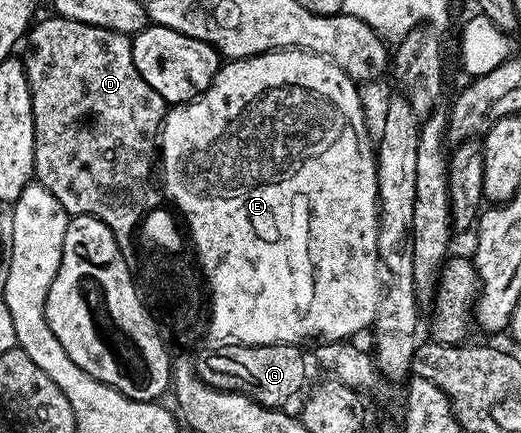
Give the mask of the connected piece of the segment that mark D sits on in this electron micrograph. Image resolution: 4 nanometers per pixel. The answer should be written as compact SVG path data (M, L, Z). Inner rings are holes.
M52 17L52 18L53 18L53 19L45 19L45 20L43 20L43 21L42 21L42 23L40 23L40 21L37 21L37 22L34 22L34 23L33 23L33 24L32 24L32 27L31 27L31 30L30 30L30 31L29 31L29 32L28 32L28 35L27 35L27 44L28 44L28 43L29 43L29 52L27 52L27 53L26 53L26 55L23 55L23 62L24 62L24 65L25 65L25 76L26 76L26 77L27 77L27 81L28 81L28 82L29 82L29 92L30 92L30 93L31 93L31 101L32 101L32 119L33 119L33 140L34 140L34 141L35 141L35 147L36 147L36 151L35 151L35 157L34 157L34 158L33 158L33 165L34 165L34 168L35 168L35 179L36 179L36 182L39 182L39 183L42 183L42 185L43 185L43 186L44 186L44 187L45 187L45 188L47 188L47 190L48 190L48 191L50 191L50 192L51 192L51 193L52 193L52 194L53 194L53 195L54 195L54 196L55 196L55 198L56 198L56 199L57 199L57 200L58 200L58 201L59 201L59 205L63 205L63 209L64 209L64 210L65 210L65 211L67 211L67 212L69 212L69 214L70 214L70 216L74 216L74 215L94 215L94 217L95 217L95 218L96 218L96 219L101 219L101 220L103 220L103 222L104 222L104 223L106 223L106 224L107 224L107 225L108 225L108 227L109 227L109 228L110 228L110 229L111 229L111 230L113 230L113 235L114 235L114 236L116 236L116 238L117 238L117 244L119 244L119 246L120 246L120 247L122 247L122 248L125 248L125 247L126 247L126 245L128 245L128 244L129 244L129 242L130 242L130 241L131 241L131 235L130 235L130 230L131 230L131 228L132 228L132 226L133 226L133 224L134 224L134 223L136 223L136 222L141 222L141 220L142 220L142 219L143 219L143 218L144 218L144 216L145 216L145 213L146 213L146 211L148 211L148 210L150 210L150 207L151 207L151 203L149 203L149 187L148 187L148 185L147 185L147 184L145 184L145 182L147 182L147 181L148 181L148 179L149 179L149 174L151 174L151 173L152 173L152 171L153 171L153 174L154 174L154 171L155 171L155 159L154 159L154 163L153 163L153 147L154 147L154 145L155 145L155 141L156 141L156 139L157 139L157 142L158 142L158 139L159 139L159 133L158 133L158 132L160 132L160 131L161 131L161 130L162 130L162 127L163 127L163 124L164 124L164 122L165 122L165 113L166 113L166 110L167 110L167 104L166 104L166 102L165 102L165 99L164 99L164 98L163 98L163 97L159 97L159 93L155 93L155 89L151 89L151 85L147 85L147 81L144 81L144 80L143 80L143 75L142 75L142 74L141 74L141 73L139 73L139 69L135 69L135 61L134 61L134 55L133 55L133 45L132 45L132 42L131 42L131 39L130 39L130 36L127 36L127 35L120 35L120 33L118 33L118 32L117 32L117 31L112 31L112 30L111 30L111 29L107 29L107 28L106 28L106 27L96 27L96 26L95 26L95 25L87 25L87 24L86 24L86 23L80 23L80 22L79 22L79 21L71 21L71 20L70 20L70 19L62 19L62 18L60 18L60 17ZM69 119L89 119L89 129L91 129L91 131L85 131L85 141L83 141L83 139L78 139L78 140L77 140L77 139L75 139L75 143L73 143L73 139L69 139Z

